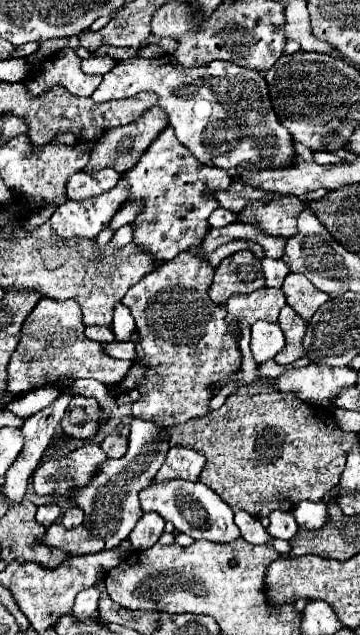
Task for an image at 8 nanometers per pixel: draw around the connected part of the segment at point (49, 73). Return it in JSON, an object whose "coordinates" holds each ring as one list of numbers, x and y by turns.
{"coordinates":[[59,51,53,57,45,59,39,71,33,71,27,77,27,87,31,95,41,95,53,85,63,85,69,93,89,97,101,83,101,75,85,75,79,67,79,57,75,51]]}

